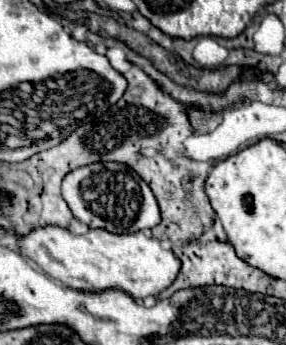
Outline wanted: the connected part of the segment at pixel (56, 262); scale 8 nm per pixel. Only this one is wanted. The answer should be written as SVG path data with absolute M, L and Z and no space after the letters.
M47 226L19 238L19 246L21 252L45 274L79 292L103 292L113 288L127 292L135 300L145 300L147 296L157 296L169 288L181 270L181 260L175 252L165 250L157 238L143 232L111 234L89 230L85 236L77 236L71 230Z

